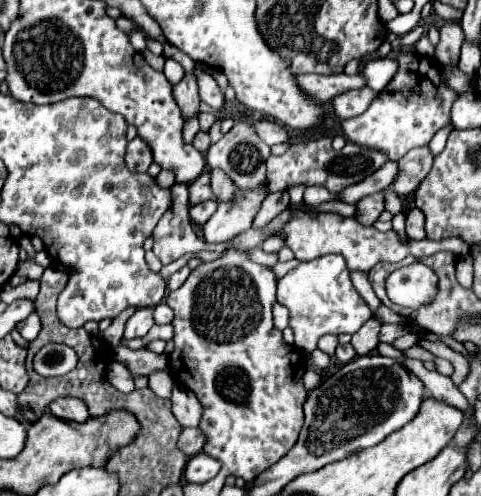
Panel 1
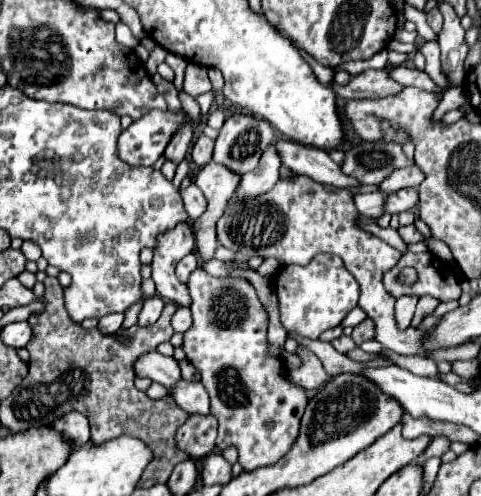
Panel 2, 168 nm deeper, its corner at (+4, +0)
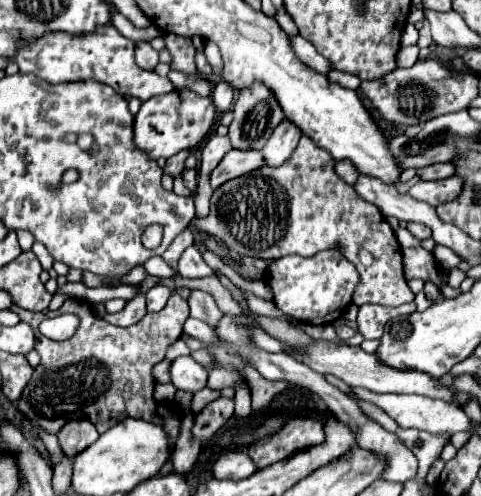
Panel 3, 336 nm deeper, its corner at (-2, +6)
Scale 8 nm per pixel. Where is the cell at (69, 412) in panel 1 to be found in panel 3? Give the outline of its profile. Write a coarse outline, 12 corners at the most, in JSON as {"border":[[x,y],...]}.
{"border":[[74,418],[58,432],[68,458],[96,442],[94,422]]}

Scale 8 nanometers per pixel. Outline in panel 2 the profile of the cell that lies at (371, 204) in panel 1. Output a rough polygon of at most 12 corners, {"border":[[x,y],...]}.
{"border":[[398,190],[386,200],[386,212],[418,206],[418,190]]}

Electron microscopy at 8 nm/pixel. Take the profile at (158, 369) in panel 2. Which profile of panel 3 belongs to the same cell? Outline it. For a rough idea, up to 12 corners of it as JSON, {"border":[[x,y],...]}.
{"border":[[190,356],[172,362],[170,380],[178,390],[206,386],[206,368]]}

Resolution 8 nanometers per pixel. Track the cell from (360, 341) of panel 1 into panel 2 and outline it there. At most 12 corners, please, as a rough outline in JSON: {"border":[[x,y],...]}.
{"border":[[366,318],[354,326],[356,344],[374,340],[374,322]]}

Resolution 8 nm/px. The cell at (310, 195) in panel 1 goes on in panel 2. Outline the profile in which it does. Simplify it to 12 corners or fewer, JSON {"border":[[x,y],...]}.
{"border":[[390,192],[356,194],[356,208],[372,222],[384,214]]}

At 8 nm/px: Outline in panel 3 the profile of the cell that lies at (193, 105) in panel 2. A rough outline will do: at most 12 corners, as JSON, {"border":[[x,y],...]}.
{"border":[[164,34],[172,70],[198,74],[190,38]]}

